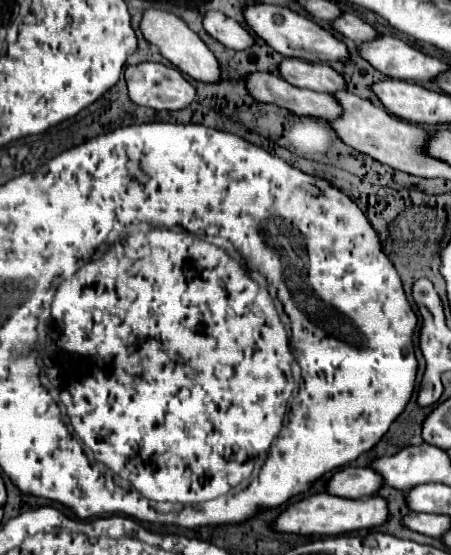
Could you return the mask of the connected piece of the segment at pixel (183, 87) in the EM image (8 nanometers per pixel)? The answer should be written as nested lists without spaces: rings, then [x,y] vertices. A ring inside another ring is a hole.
[[[158,62],[126,66],[124,78],[128,96],[138,106],[154,110],[180,110],[196,98],[196,90],[176,68]]]

